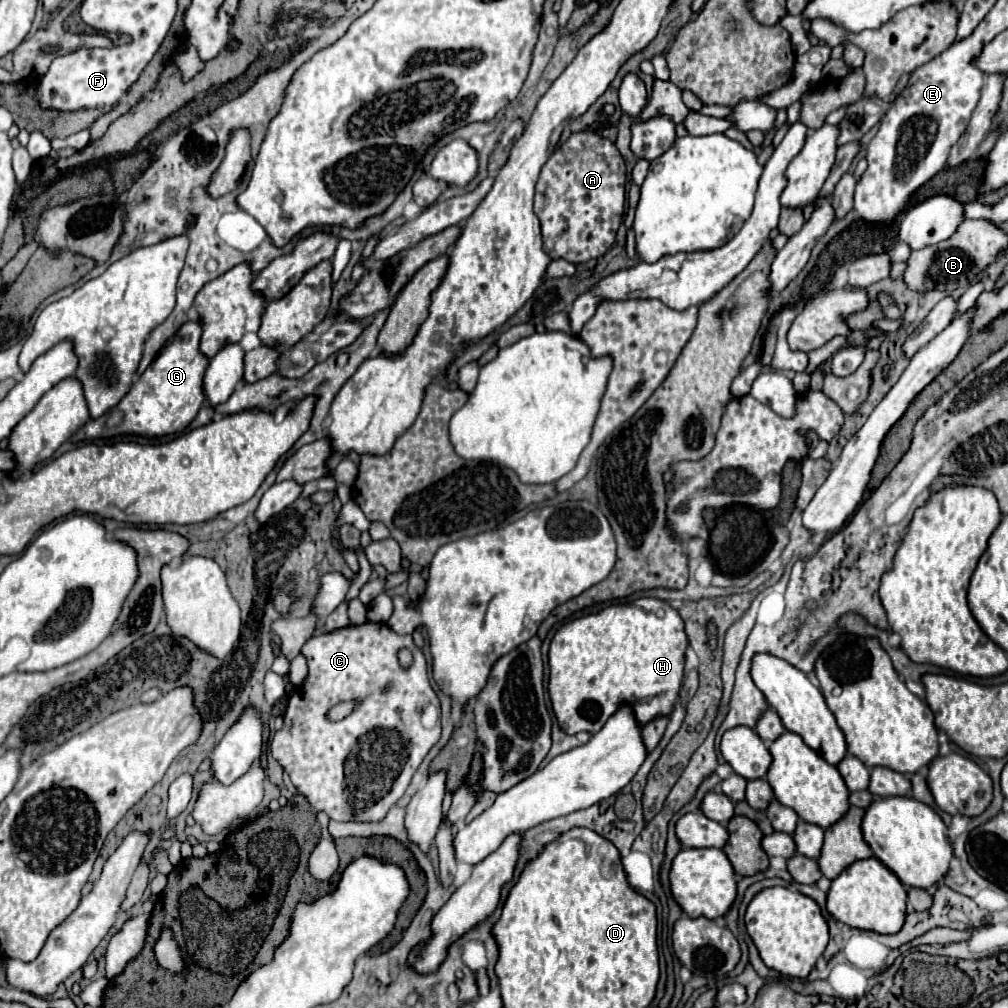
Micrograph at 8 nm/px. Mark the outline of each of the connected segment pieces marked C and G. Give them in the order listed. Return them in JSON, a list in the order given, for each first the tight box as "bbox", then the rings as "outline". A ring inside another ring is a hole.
[{"bbox":[272,621,440,821],"outline":[[[370,621],[312,637],[300,653],[308,661],[308,677],[288,699],[284,729],[272,739],[272,755],[316,811],[326,811],[336,821],[380,821],[404,795],[414,771],[440,739],[440,723],[430,729],[422,723],[426,705],[438,705],[438,697],[428,681],[426,657],[414,645],[412,635],[398,635],[388,625]],[[402,647],[408,647],[414,655],[408,669],[402,669],[396,657]],[[342,701],[358,701],[358,707],[342,721],[328,721],[326,711]]]},{"bbox":[76,321,210,441],"outline":[[[188,321],[188,323],[192,323],[192,327],[190,325],[182,327],[186,329],[186,337],[176,337],[170,343],[166,343],[156,355],[156,359],[148,365],[148,369],[140,375],[140,379],[116,405],[116,409],[124,413],[122,423],[116,427],[108,427],[106,425],[108,415],[90,419],[82,427],[82,431],[76,433],[76,441],[110,439],[122,433],[142,435],[142,437],[164,437],[180,433],[190,425],[190,421],[196,417],[204,401],[204,373],[210,359],[200,351],[202,323],[200,321]]]}]

